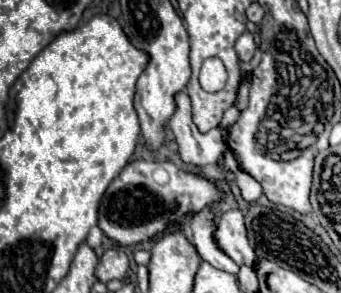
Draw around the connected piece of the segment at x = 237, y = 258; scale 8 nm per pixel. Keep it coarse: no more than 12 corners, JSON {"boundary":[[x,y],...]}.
{"boundary":[[240,210],[220,216],[216,242],[238,266],[254,264]]}

